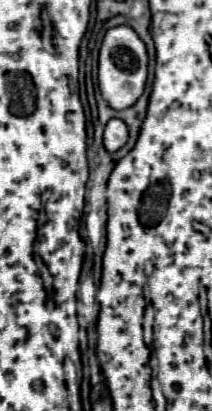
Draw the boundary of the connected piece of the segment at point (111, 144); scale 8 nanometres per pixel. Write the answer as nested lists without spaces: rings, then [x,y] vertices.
[[[110,119],[104,129],[104,147],[108,153],[116,153],[128,141],[128,127],[122,119]]]

